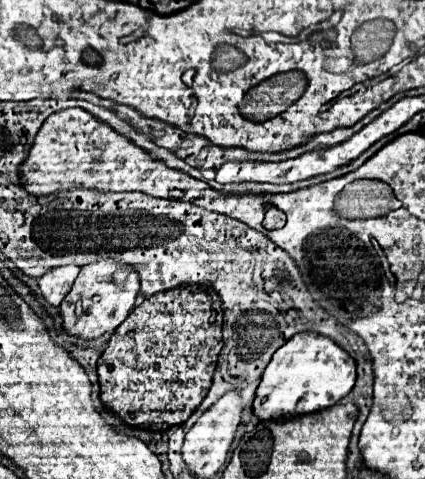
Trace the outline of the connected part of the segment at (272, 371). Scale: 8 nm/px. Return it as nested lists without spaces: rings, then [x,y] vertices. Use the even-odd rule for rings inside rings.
[[[302,332],[298,336],[292,336],[282,348],[274,352],[256,390],[254,414],[260,420],[268,420],[318,412],[346,398],[352,392],[354,384],[356,362],[352,360],[352,356],[332,338],[316,332]]]

